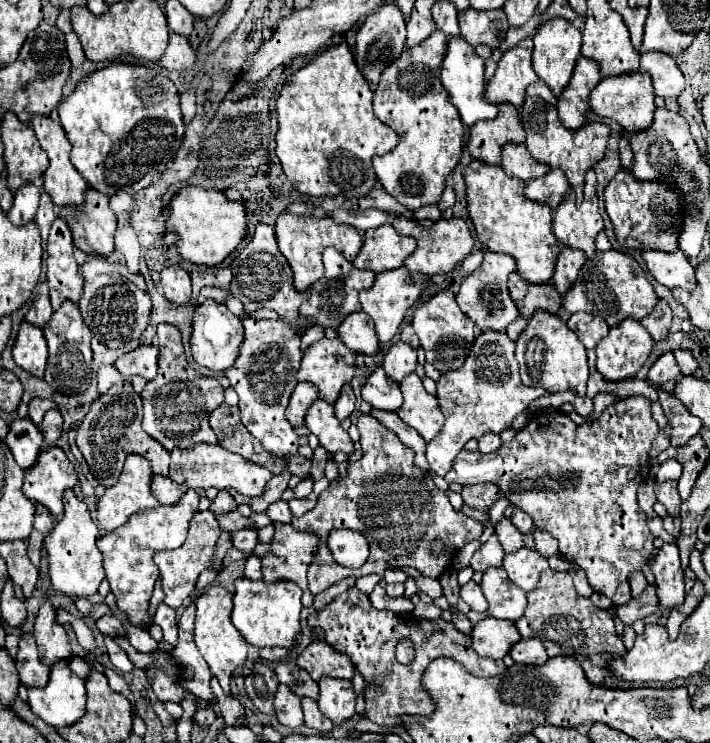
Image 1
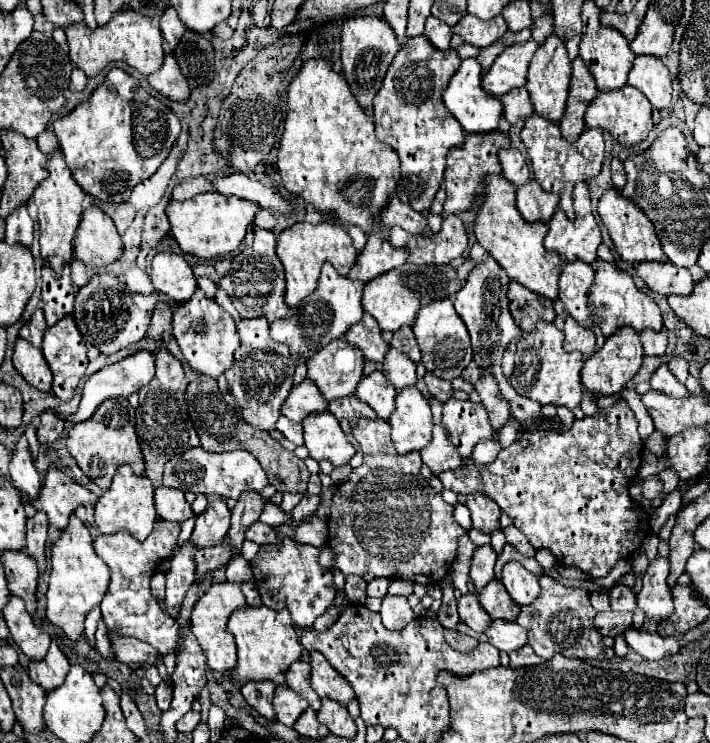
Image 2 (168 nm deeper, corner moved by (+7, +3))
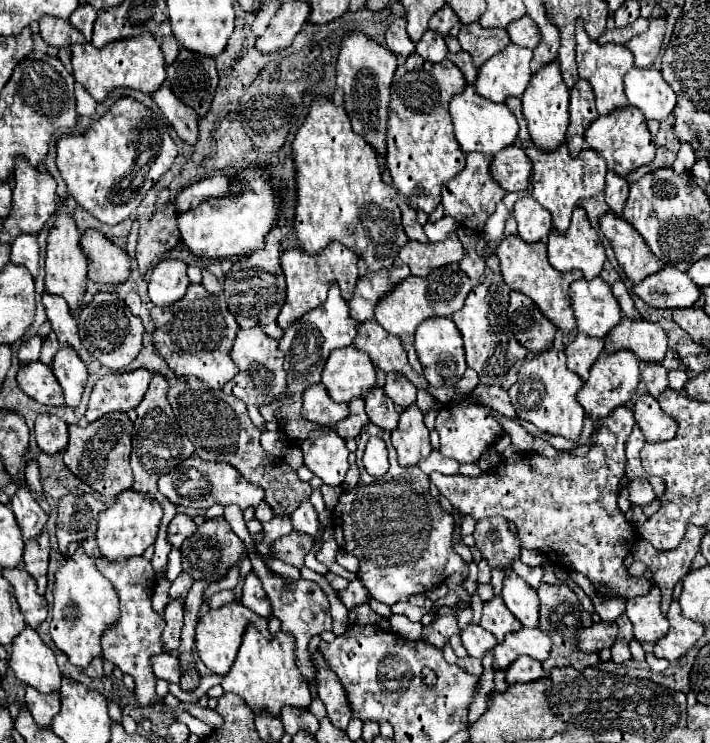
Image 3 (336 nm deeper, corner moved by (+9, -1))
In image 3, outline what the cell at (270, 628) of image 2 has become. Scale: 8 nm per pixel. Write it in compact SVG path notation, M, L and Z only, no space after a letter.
M249 627L243 635L243 643L241 643L241 649L237 653L237 659L231 667L231 671L225 675L223 679L223 689L229 691L229 693L235 693L239 695L253 713L261 713L261 711L267 711L269 715L273 717L279 717L281 715L281 707L289 705L289 707L297 707L297 709L307 709L311 705L311 693L309 693L309 687L307 687L307 681L305 677L299 673L297 665L295 665L295 641L291 639L291 635L279 631L271 641L265 639L255 627Z

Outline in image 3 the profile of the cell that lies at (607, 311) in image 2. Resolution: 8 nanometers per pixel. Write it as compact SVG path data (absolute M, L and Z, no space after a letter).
M623 317L621 323L605 337L605 351L615 353L623 349L635 353L639 361L661 363L667 351L667 335L655 323L643 319L629 321Z

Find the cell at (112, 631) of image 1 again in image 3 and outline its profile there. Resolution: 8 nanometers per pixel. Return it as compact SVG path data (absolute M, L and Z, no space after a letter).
M161 653L153 657L153 671L159 679L179 683L181 681L181 665L179 659L171 653Z

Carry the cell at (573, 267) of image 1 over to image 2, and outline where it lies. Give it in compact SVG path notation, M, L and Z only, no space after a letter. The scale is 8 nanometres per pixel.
M567 263L559 275L559 301L571 317L595 331L597 347L601 347L605 343L605 337L599 331L599 327L593 325L591 313L587 309L587 291L591 283L593 267L589 263Z

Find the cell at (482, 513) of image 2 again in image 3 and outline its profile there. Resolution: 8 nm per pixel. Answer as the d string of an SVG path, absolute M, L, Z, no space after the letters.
M487 517L479 521L473 537L477 541L477 549L491 569L509 571L513 561L521 555L519 537L509 531L507 519Z

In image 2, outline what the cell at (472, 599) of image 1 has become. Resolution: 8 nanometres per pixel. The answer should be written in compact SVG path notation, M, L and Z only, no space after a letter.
M465 593L457 599L457 605L459 605L459 619L463 623L467 623L473 631L477 633L483 633L489 623L491 623L491 617L487 615L487 611L483 611L483 607L479 607L479 599L471 593Z

